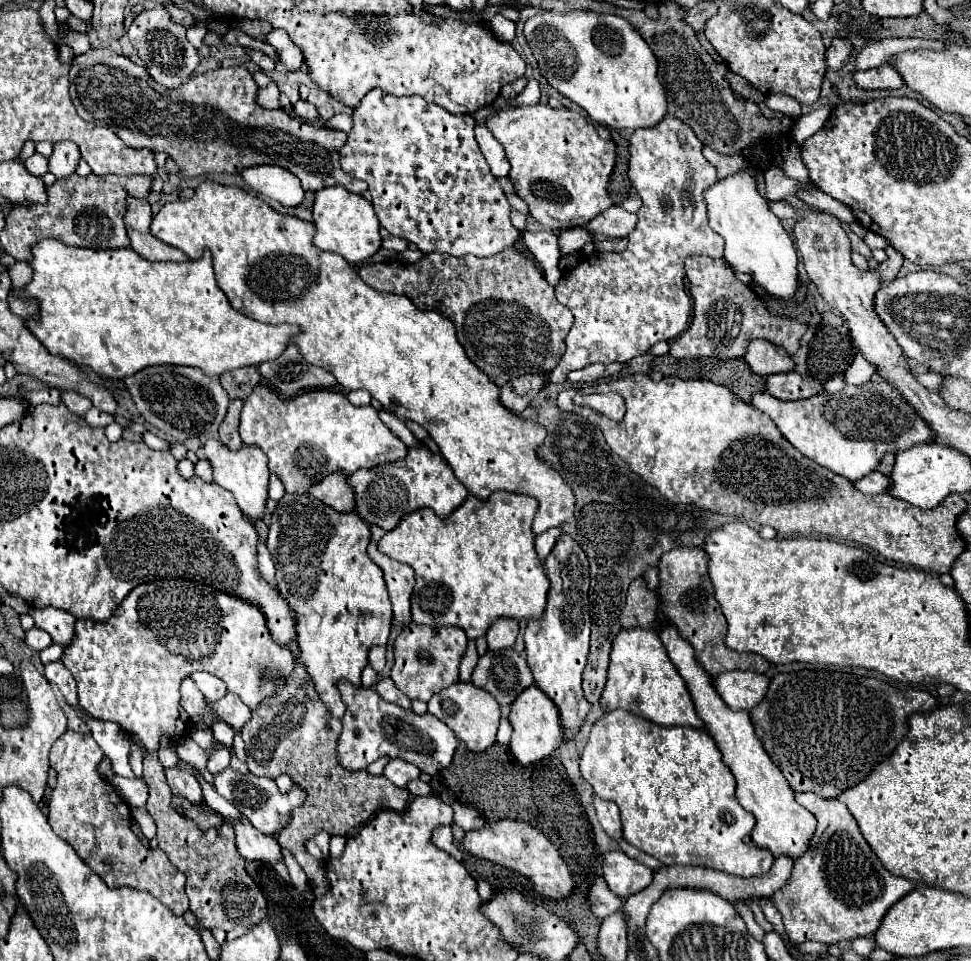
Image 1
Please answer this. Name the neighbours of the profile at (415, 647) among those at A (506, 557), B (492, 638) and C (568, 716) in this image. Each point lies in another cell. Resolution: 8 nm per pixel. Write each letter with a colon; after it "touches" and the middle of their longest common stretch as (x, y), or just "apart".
A: touches (443, 625)
B: apart
C: apart

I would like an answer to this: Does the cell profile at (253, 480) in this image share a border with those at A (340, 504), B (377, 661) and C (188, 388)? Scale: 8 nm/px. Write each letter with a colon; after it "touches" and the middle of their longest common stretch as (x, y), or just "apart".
A: apart
B: apart
C: touches (209, 438)

